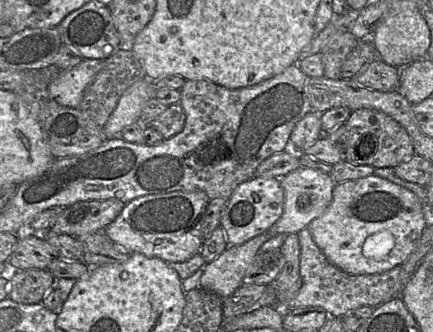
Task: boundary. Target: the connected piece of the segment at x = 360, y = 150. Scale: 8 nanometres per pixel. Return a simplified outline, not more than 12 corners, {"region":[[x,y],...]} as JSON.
{"region":[[373,109],[344,123],[344,159],[394,168],[415,150],[406,129]]}

